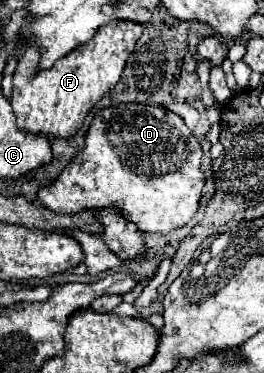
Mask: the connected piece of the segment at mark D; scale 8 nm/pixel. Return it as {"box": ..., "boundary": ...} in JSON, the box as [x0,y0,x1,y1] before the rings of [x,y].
{"box":[39,106,205,234],"boundary":[[[109,106],[95,114],[85,138],[85,148],[73,158],[69,166],[65,166],[65,170],[51,186],[39,192],[39,200],[45,208],[57,214],[77,214],[83,210],[113,208],[121,216],[125,216],[125,220],[133,222],[141,232],[169,234],[171,230],[183,228],[199,208],[201,190],[205,186],[201,156],[201,144],[177,114],[161,106]]]}

